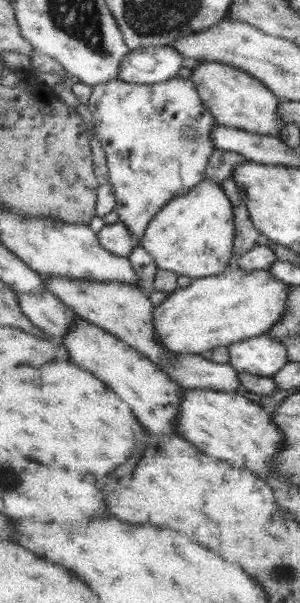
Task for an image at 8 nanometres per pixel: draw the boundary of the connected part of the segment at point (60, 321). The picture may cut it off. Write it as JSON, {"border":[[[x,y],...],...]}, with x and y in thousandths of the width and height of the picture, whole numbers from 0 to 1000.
{"border":[[[170,484],[57,486],[57,491],[77,521],[170,561],[203,562],[263,527],[243,512],[207,504],[207,499]]]}

